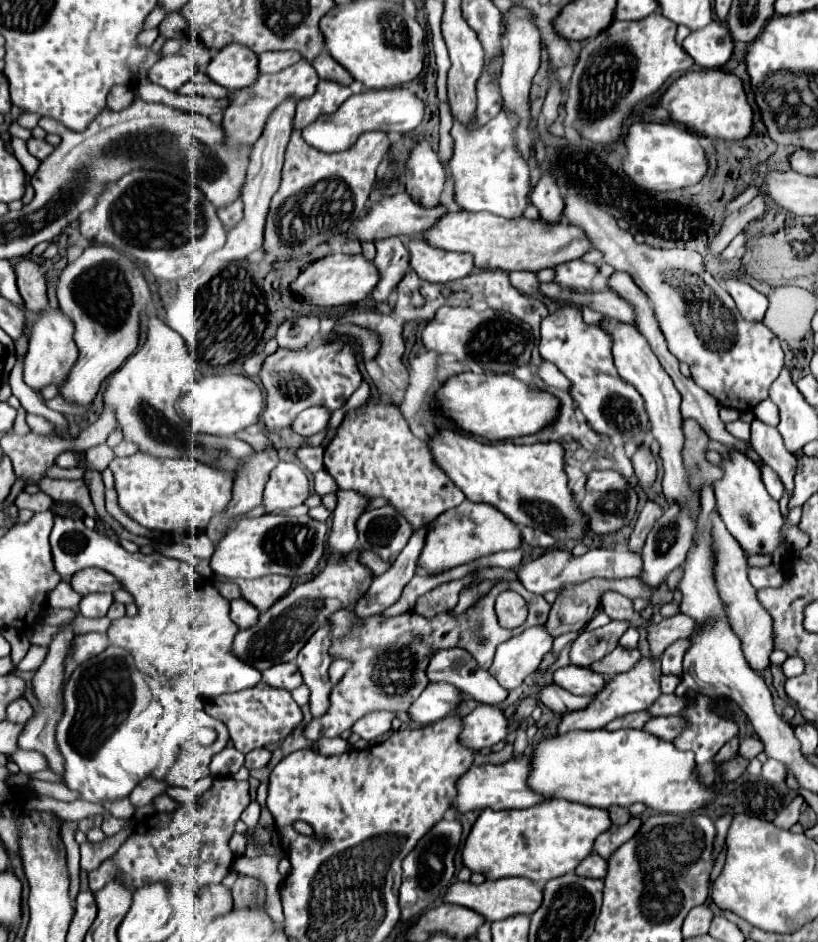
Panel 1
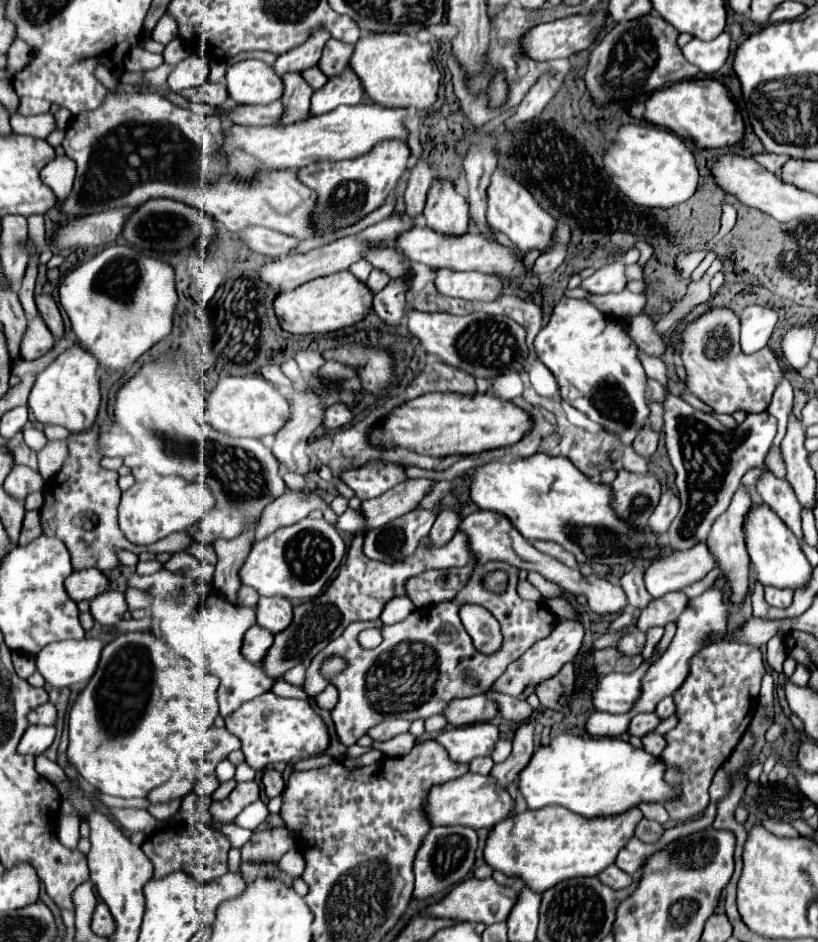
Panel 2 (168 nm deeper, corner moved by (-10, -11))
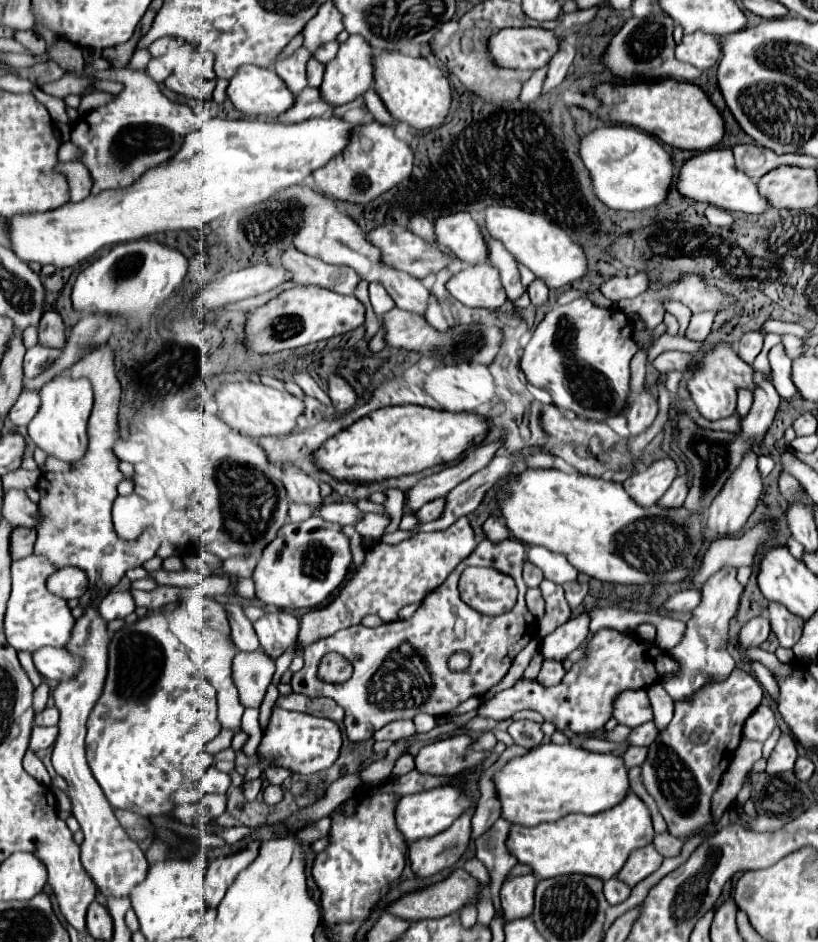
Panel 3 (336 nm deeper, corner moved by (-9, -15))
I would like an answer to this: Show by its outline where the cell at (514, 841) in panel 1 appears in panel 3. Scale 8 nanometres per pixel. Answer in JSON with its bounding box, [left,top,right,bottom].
[506,793,654,881]

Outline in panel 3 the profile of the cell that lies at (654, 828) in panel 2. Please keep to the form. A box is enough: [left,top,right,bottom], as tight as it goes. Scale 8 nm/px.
[652,833,682,857]

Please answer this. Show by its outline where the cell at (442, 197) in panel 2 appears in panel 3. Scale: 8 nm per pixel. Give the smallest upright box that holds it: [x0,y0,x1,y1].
[434,211,486,263]

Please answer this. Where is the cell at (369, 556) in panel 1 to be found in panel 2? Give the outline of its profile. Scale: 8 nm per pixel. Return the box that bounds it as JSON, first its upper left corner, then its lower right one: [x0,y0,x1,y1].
[407,563,471,607]

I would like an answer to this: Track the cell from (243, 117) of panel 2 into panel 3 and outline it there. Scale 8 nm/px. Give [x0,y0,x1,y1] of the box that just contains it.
[276,87,328,123]

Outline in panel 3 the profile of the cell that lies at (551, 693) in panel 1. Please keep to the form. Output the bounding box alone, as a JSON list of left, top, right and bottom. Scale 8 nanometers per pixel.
[538,661,566,687]

